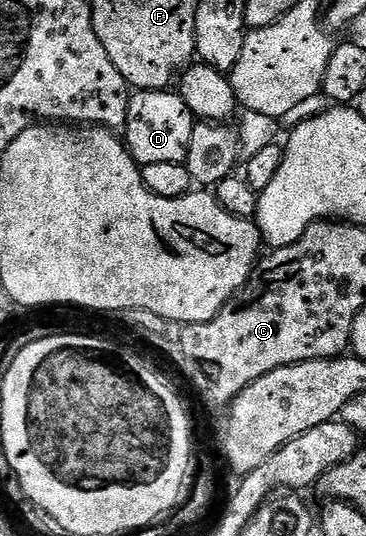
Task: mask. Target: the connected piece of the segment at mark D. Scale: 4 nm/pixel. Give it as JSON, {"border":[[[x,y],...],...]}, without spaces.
{"border":[[[174,90],[135,91],[128,102],[128,118],[124,129],[126,151],[139,166],[163,162],[185,164],[196,117],[188,110],[188,102]]]}

